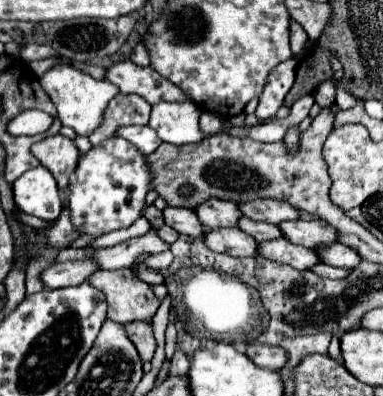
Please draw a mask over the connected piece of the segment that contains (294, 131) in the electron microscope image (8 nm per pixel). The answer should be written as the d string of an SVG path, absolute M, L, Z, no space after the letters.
M291 126L291 128L287 130L287 134L285 134L285 138L283 138L283 144L285 144L285 148L287 148L287 154L295 154L295 152L299 150L299 136L301 136L299 126Z

